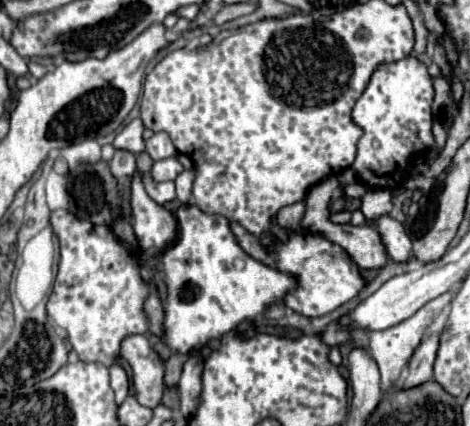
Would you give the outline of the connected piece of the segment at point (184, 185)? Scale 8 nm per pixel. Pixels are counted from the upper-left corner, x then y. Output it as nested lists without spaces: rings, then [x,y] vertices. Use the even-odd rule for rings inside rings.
[[[184,170],[178,178],[176,178],[176,192],[178,192],[178,200],[186,206],[192,200],[192,182],[194,182],[194,170]]]

